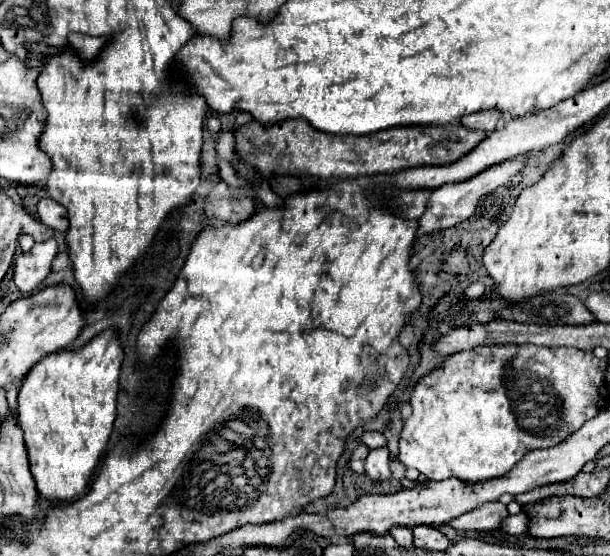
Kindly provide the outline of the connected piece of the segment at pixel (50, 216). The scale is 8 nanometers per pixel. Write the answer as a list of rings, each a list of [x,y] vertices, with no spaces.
[[[45,197],[37,203],[37,211],[39,211],[39,219],[55,229],[55,231],[67,231],[69,229],[69,221],[67,221],[67,209],[63,205],[59,205],[57,201],[53,201],[51,197]]]

